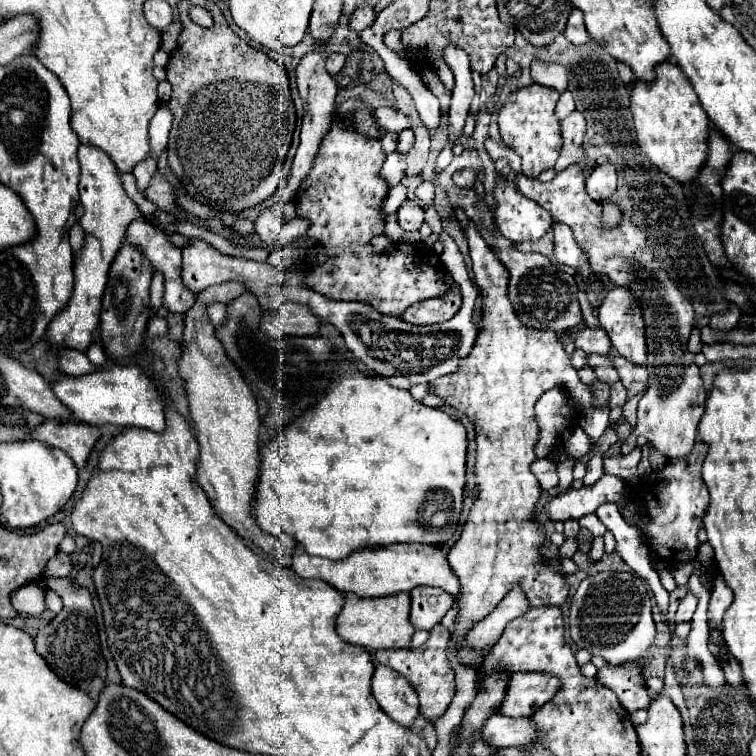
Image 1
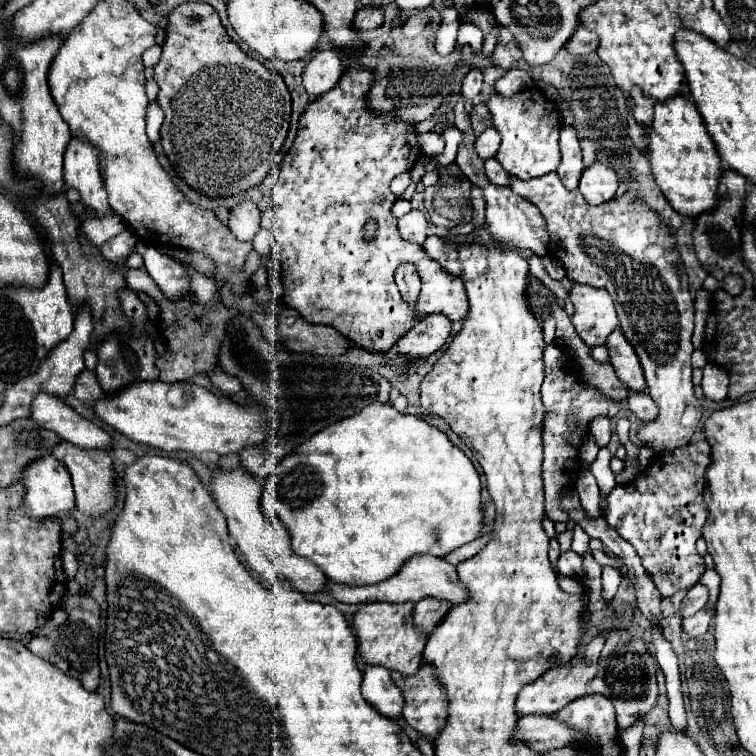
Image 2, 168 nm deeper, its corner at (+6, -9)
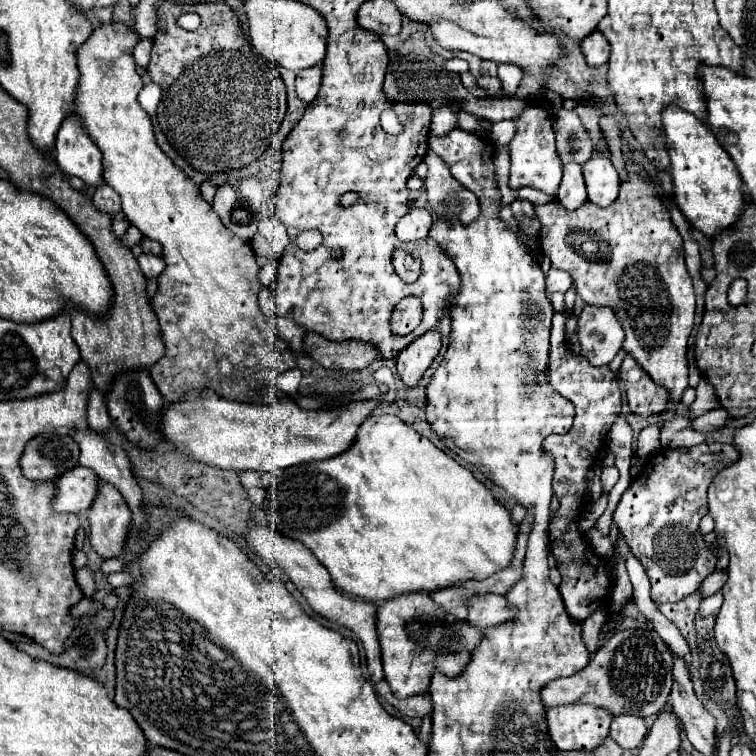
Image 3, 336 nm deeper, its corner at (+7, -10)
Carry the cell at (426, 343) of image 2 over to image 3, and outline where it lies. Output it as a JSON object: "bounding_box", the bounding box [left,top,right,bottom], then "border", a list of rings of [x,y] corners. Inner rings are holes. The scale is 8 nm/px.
{"bounding_box":[396,329,442,387],"border":[[[436,329],[412,341],[406,349],[402,349],[396,355],[396,369],[400,379],[410,387],[416,385],[424,375],[424,371],[434,361],[434,357],[440,353],[440,347],[442,347],[442,337]]]}

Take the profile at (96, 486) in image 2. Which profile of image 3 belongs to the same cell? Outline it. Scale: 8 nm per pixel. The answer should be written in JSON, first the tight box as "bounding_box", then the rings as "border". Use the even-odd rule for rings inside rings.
{"bounding_box":[88,481,132,559],"border":[[[98,481],[96,497],[88,509],[90,543],[104,559],[116,557],[122,551],[130,529],[132,511],[120,491],[106,481]]]}

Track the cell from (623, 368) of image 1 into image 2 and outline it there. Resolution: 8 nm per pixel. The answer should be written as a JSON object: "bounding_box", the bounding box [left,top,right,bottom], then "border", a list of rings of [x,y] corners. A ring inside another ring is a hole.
{"bounding_box":[627,392,657,422],"border":[[[629,392],[627,404],[629,404],[629,410],[641,422],[651,422],[653,418],[657,418],[657,404],[651,400],[647,392]]]}

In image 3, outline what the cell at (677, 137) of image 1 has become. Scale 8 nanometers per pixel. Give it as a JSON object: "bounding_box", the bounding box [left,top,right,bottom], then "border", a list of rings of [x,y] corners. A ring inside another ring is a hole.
{"bounding_box":[662,105,746,237],"border":[[[668,105],[662,109],[662,129],[670,155],[674,203],[678,205],[678,209],[694,229],[702,231],[708,237],[730,227],[736,221],[736,215],[740,215],[740,211],[744,209],[746,199],[744,183],[730,155],[716,141],[706,123],[680,109],[678,105]]]}

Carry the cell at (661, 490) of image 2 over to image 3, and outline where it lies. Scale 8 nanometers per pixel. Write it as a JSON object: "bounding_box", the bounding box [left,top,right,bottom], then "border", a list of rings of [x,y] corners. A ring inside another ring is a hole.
{"bounding_box":[612,443,736,605],"border":[[[702,443],[690,449],[666,447],[644,463],[640,475],[622,493],[612,521],[628,539],[628,547],[632,547],[640,563],[644,563],[656,605],[696,593],[704,577],[716,569],[716,553],[704,545],[698,523],[708,513],[706,491],[710,481],[736,459],[736,447],[724,443]]]}

